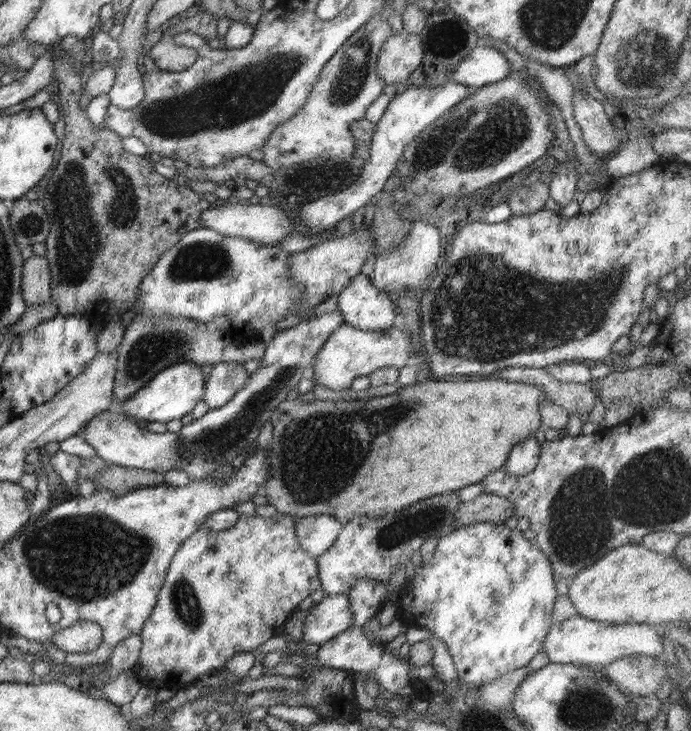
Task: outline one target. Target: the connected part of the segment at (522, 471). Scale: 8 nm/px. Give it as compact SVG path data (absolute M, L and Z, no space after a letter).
M533 436L518 442L508 455L505 466L507 472L513 476L528 475L534 471L539 462L541 447Z

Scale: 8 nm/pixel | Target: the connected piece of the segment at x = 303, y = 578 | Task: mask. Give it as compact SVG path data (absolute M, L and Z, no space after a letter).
M277 514L272 518L262 518L262 516L240 516L237 524L228 527L220 532L204 532L202 528L194 532L175 553L172 562L169 564L166 580L157 594L157 601L154 611L150 614L150 619L140 630L141 650L138 662L134 666L134 671L142 680L152 680L160 686L166 688L182 688L190 684L196 684L202 674L208 672L218 673L219 669L226 664L235 654L246 652L257 652L272 636L283 634L285 623L294 610L297 610L300 602L311 596L314 591L320 590L320 577L318 577L317 558L307 554L296 537L293 524L294 518Z

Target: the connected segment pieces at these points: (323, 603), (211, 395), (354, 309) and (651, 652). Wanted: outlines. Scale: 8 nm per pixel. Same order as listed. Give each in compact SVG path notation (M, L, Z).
M325 595L320 602L314 603L314 608L310 610L302 641L313 649L351 627L353 613L348 595Z
M214 363L214 367L204 383L203 401L211 408L226 406L238 390L246 386L248 372L242 363Z
M358 274L338 294L337 308L344 322L358 330L388 330L394 327L394 299L376 288L369 276Z
M576 616L561 624L553 624L542 644L542 651L546 653L550 663L578 666L605 667L615 660L638 654L659 658L664 652L664 642L656 629L652 625L594 622Z

